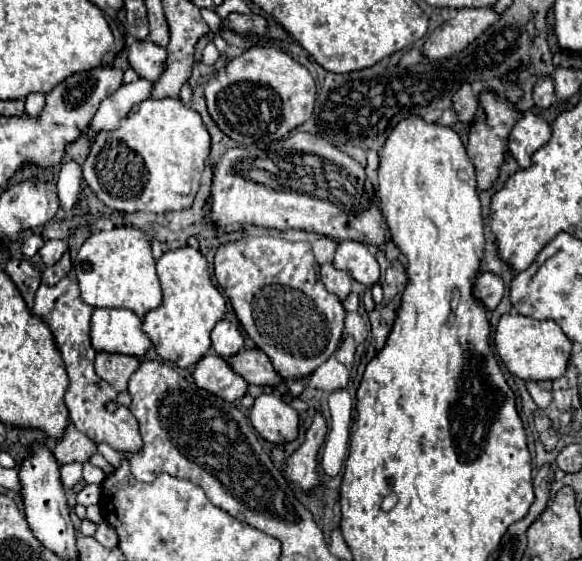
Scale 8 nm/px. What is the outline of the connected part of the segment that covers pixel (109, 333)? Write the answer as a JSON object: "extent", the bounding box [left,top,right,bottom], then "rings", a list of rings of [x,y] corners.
{"extent":[91,308,151,358],"rings":[[[97,308],[91,316],[91,344],[97,352],[117,352],[141,358],[151,346],[141,326],[141,318],[131,310]]]}

